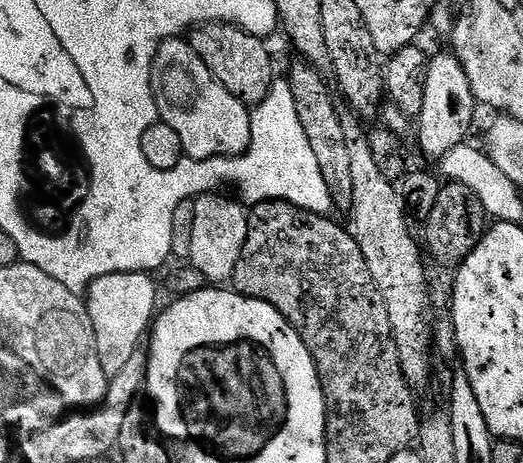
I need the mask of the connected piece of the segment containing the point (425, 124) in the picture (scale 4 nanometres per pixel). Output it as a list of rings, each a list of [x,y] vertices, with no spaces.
[[[452,52],[438,54],[429,59],[424,84],[424,108],[416,120],[418,126],[418,146],[434,160],[440,160],[449,150],[463,145],[470,134],[474,122],[476,103],[474,93],[464,76],[460,60]]]

